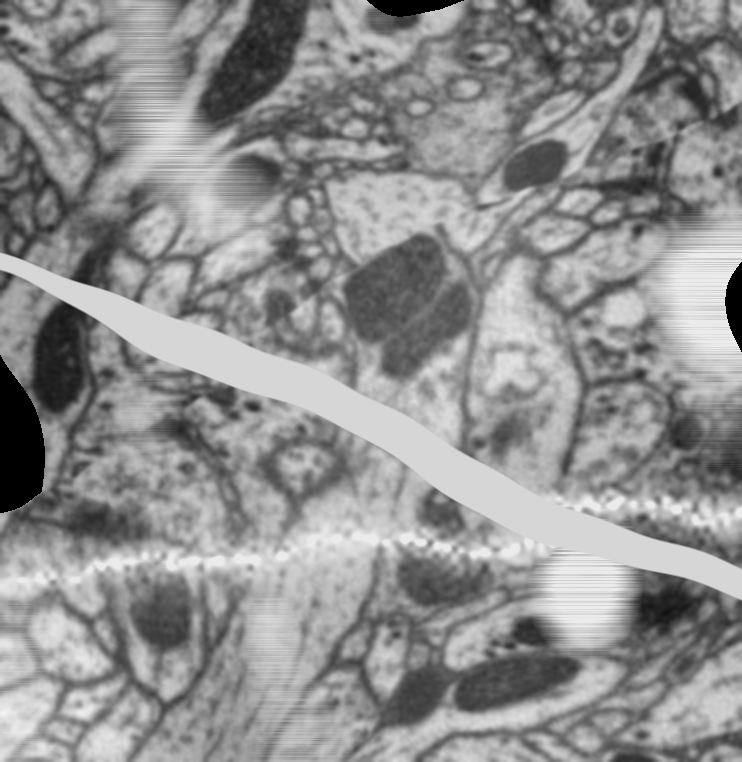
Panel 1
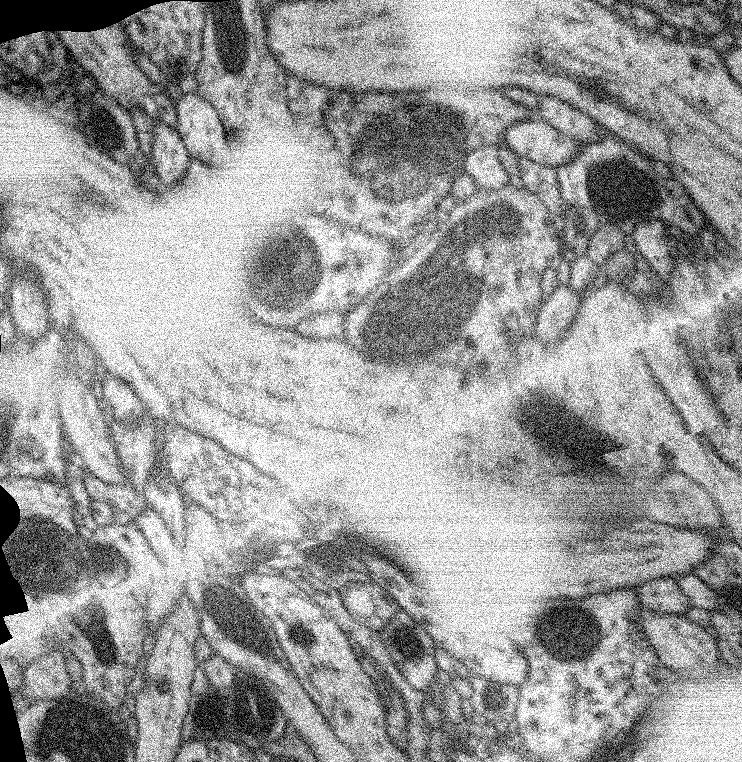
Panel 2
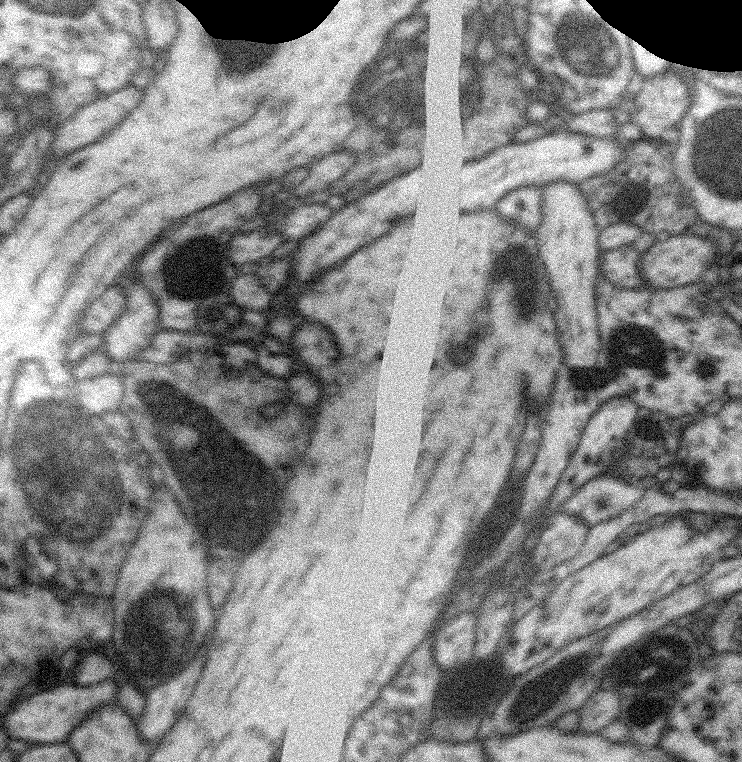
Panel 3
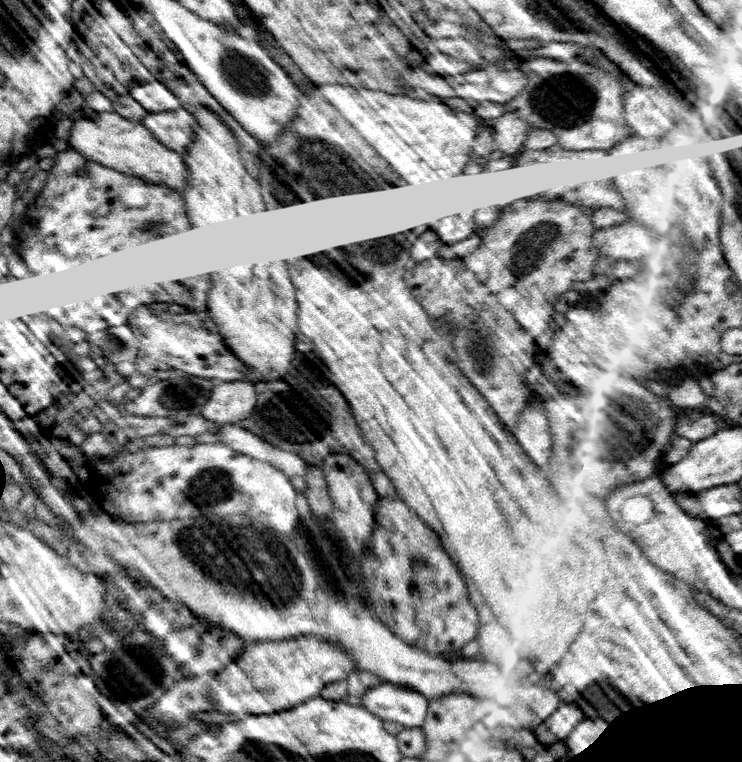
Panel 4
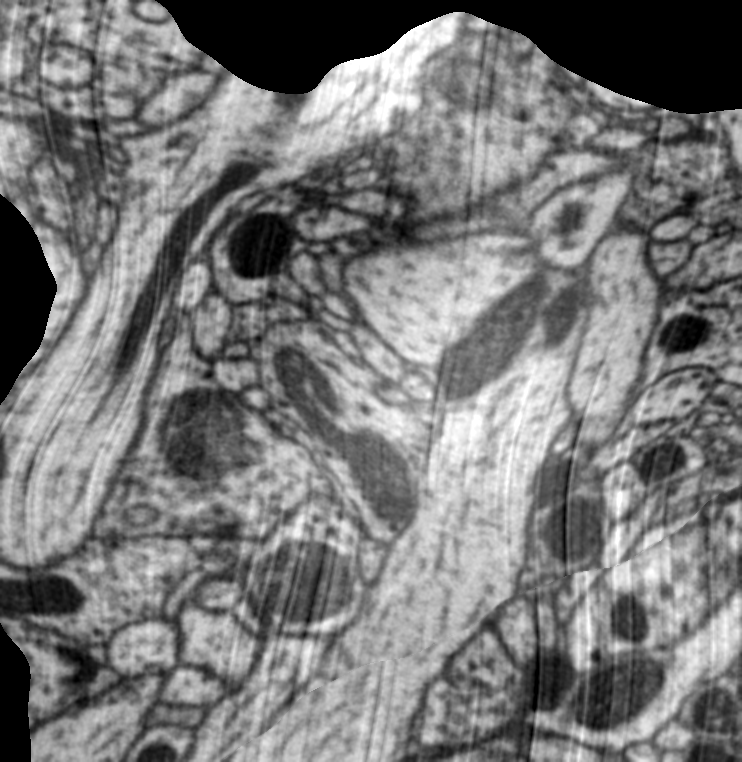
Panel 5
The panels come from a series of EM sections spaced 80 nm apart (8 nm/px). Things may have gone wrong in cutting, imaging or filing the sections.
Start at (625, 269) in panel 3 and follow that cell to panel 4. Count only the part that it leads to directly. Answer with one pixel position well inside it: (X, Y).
(173, 130)

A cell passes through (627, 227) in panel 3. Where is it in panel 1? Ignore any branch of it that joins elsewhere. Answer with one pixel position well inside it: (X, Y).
(578, 202)

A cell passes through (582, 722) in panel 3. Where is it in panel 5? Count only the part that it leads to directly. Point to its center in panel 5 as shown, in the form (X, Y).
(675, 737)

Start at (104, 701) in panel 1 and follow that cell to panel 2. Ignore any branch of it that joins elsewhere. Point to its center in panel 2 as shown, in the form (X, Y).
(169, 156)

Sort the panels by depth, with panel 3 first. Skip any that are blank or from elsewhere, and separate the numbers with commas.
3, 2, 5, 4, 1

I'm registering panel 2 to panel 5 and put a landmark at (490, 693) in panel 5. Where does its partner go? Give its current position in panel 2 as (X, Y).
(223, 493)

